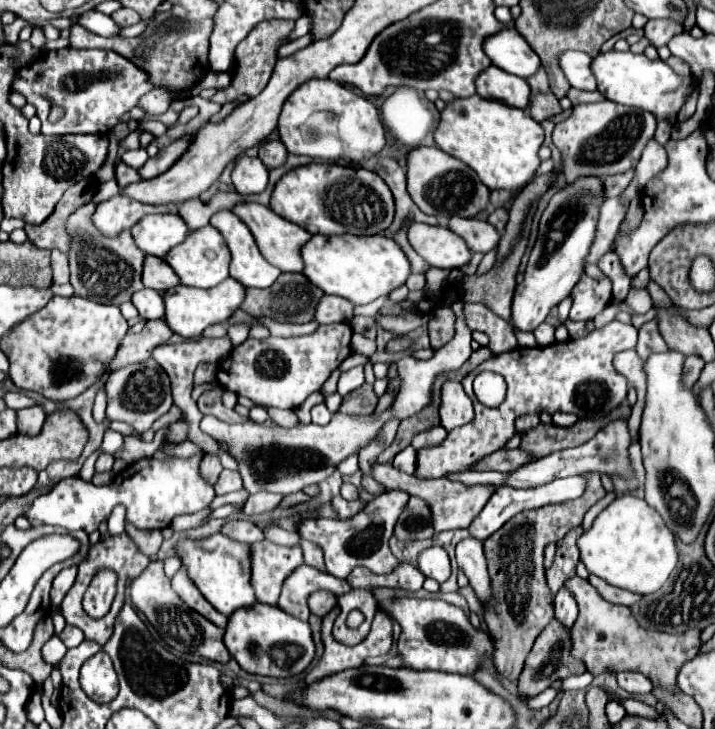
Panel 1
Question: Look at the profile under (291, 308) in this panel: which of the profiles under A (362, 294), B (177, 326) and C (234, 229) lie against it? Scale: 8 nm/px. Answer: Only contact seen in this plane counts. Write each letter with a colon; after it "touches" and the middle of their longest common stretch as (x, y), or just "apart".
A: touches (312, 283)
B: touches (243, 299)
C: touches (265, 287)

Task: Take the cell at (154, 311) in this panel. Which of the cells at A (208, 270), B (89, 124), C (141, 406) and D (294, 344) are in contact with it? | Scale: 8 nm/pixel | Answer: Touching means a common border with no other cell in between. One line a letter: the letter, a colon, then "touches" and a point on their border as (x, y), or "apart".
A: apart
B: apart
C: apart
D: apart

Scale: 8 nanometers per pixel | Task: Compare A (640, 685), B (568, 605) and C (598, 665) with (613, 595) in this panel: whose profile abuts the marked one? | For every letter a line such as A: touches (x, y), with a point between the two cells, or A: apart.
A: apart
B: apart
C: touches (603, 597)

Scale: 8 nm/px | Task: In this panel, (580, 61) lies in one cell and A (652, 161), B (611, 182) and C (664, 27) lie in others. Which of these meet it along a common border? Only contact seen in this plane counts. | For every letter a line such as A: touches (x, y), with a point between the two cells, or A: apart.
A: apart
B: apart
C: apart

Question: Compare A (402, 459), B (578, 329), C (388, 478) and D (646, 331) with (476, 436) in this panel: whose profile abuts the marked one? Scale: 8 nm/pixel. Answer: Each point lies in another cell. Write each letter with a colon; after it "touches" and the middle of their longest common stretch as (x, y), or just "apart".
A: touches (416, 462)
B: touches (583, 335)
C: touches (428, 479)
D: touches (637, 338)

